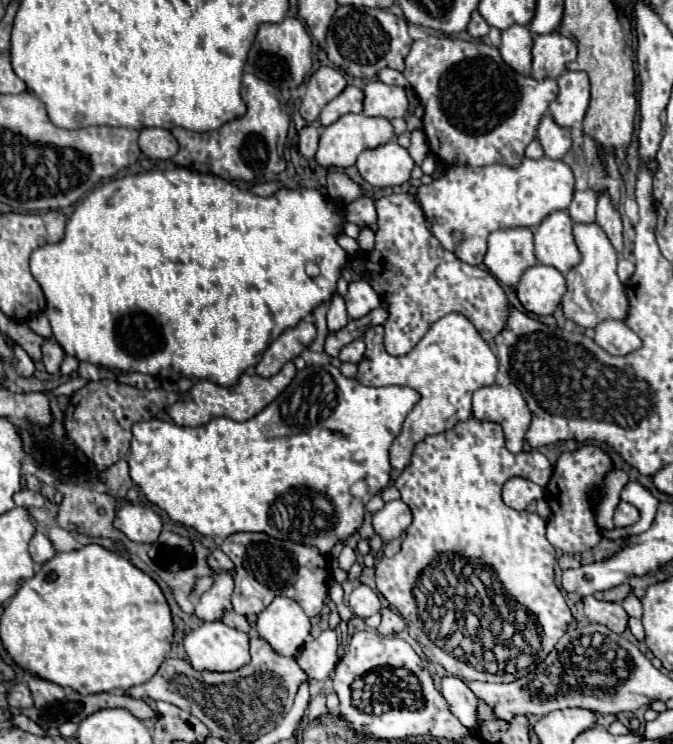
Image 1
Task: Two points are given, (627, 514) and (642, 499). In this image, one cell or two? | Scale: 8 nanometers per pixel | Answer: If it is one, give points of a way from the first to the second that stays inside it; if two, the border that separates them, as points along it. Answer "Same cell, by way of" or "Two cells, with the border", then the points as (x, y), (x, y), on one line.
Two cells, with the border (615, 527), (623, 528), (633, 526), (634, 524), (637, 524), (640, 521), (639, 510), (637, 510), (636, 506), (633, 506), (628, 502), (621, 501)

